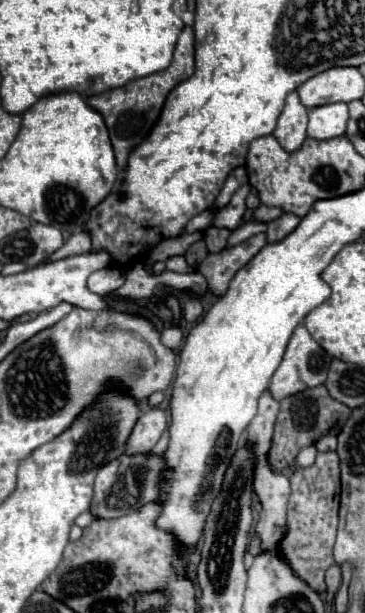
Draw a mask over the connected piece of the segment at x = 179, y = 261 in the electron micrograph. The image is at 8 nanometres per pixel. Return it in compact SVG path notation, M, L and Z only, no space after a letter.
M172 256L166 260L166 270L172 270L172 272L192 272L192 268L186 264L184 256Z

